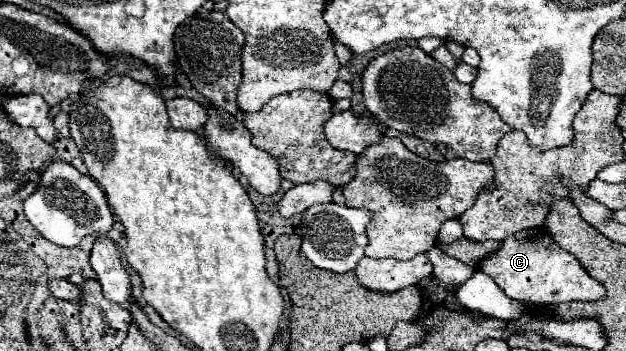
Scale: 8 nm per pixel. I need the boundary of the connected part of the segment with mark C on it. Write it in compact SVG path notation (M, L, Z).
M543 228L517 232L505 238L503 248L483 260L479 270L485 270L509 298L529 304L595 301L605 295L605 288L569 252L559 248Z

